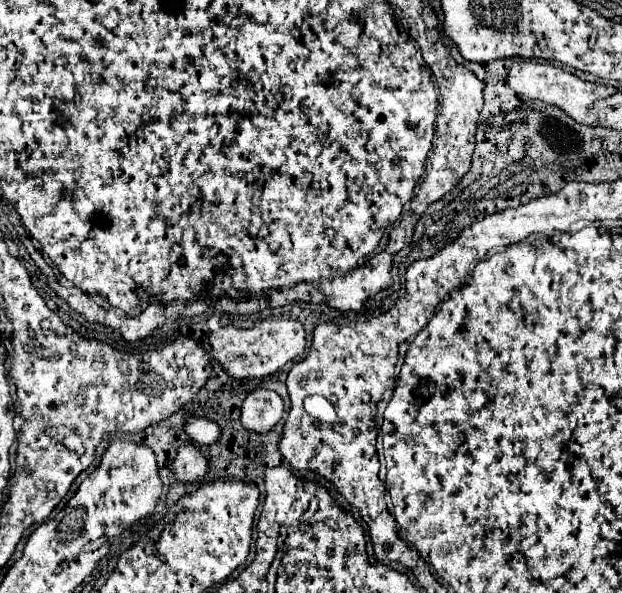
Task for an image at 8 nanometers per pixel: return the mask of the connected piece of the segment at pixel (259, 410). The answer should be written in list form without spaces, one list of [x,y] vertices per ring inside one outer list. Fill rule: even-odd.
[[[257,389],[247,395],[241,407],[243,427],[257,434],[271,431],[283,419],[283,401],[275,391]]]

